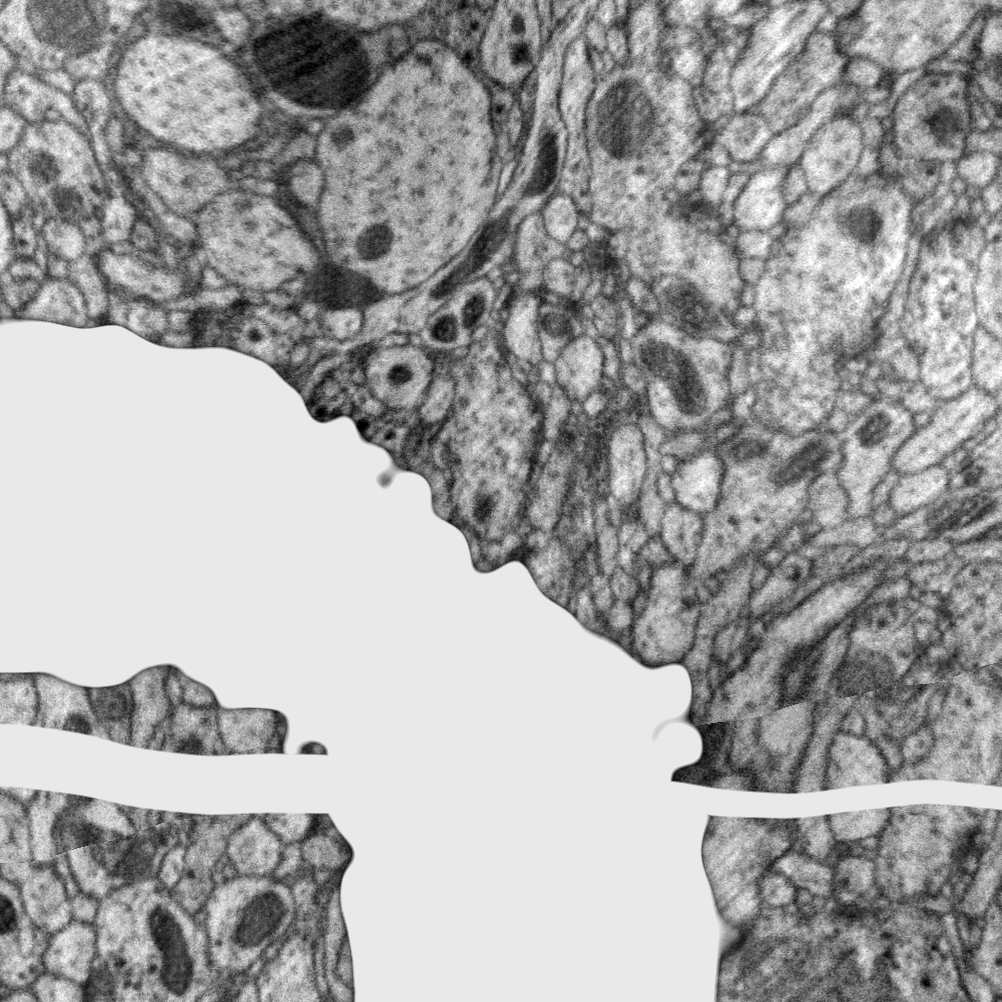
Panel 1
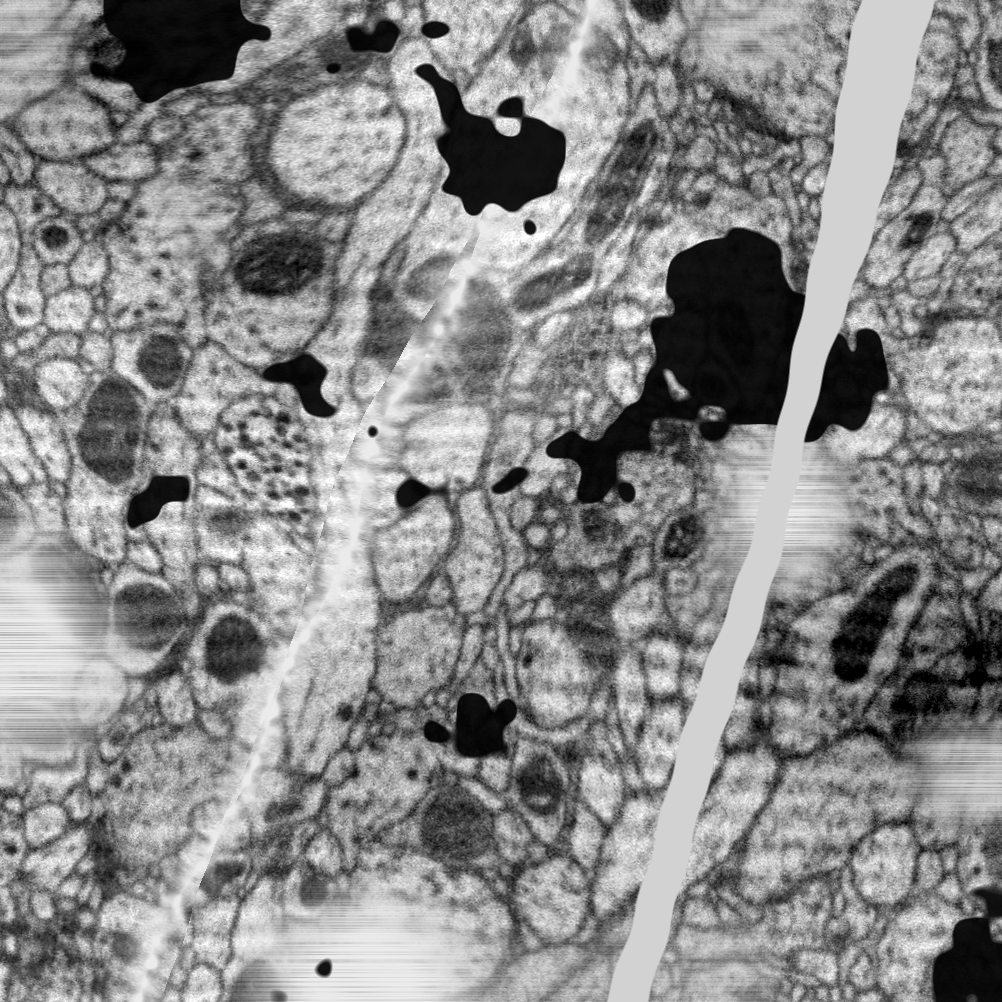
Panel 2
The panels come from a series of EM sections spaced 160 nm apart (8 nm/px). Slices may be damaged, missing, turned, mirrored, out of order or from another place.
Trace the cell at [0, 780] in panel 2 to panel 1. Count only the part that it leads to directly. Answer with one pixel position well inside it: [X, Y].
[13, 705]

